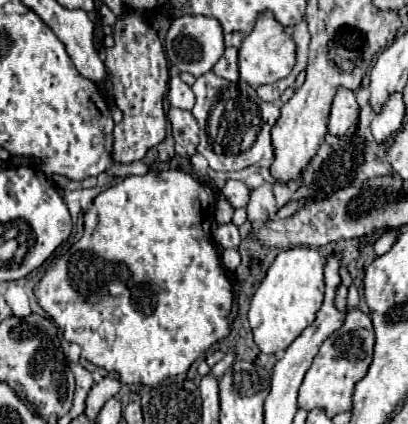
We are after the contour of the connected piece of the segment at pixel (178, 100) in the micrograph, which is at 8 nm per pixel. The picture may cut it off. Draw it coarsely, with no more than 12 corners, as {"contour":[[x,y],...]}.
{"contour":[[172,69],[168,103],[192,109],[194,93],[178,71]]}

